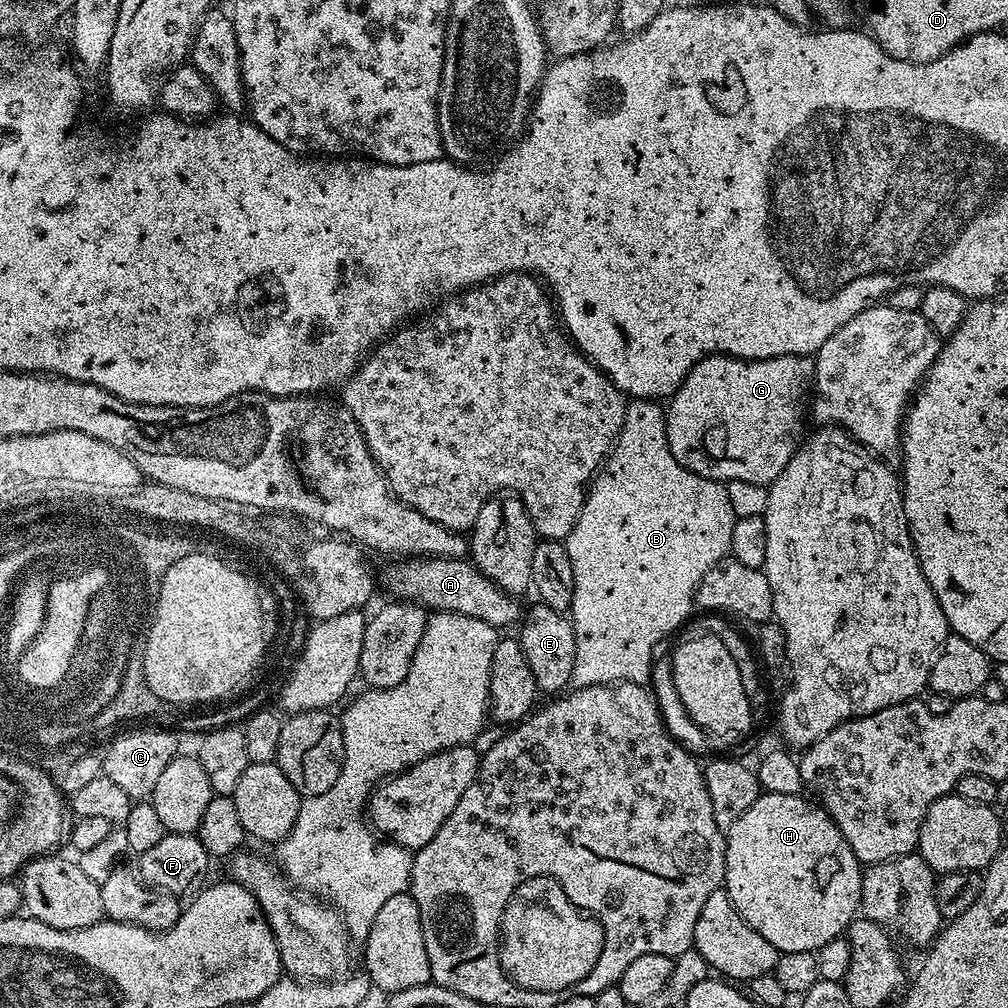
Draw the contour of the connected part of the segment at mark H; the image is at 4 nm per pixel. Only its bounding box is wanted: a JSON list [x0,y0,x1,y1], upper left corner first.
[722,791,864,953]

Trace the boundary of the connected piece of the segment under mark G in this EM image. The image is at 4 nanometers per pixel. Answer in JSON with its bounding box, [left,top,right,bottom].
[664,354,816,485]

